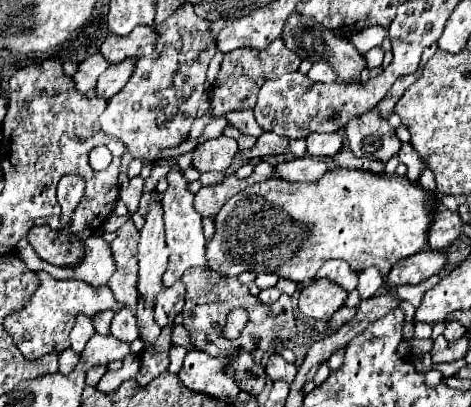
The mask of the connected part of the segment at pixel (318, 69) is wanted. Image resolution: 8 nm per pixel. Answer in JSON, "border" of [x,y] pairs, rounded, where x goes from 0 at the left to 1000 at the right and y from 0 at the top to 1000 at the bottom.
{"border":[[[667,155],[662,170],[654,174],[654,189],[667,194],[667,199],[679,199],[679,204],[696,204],[696,199],[709,194],[705,170],[692,155]]]}

